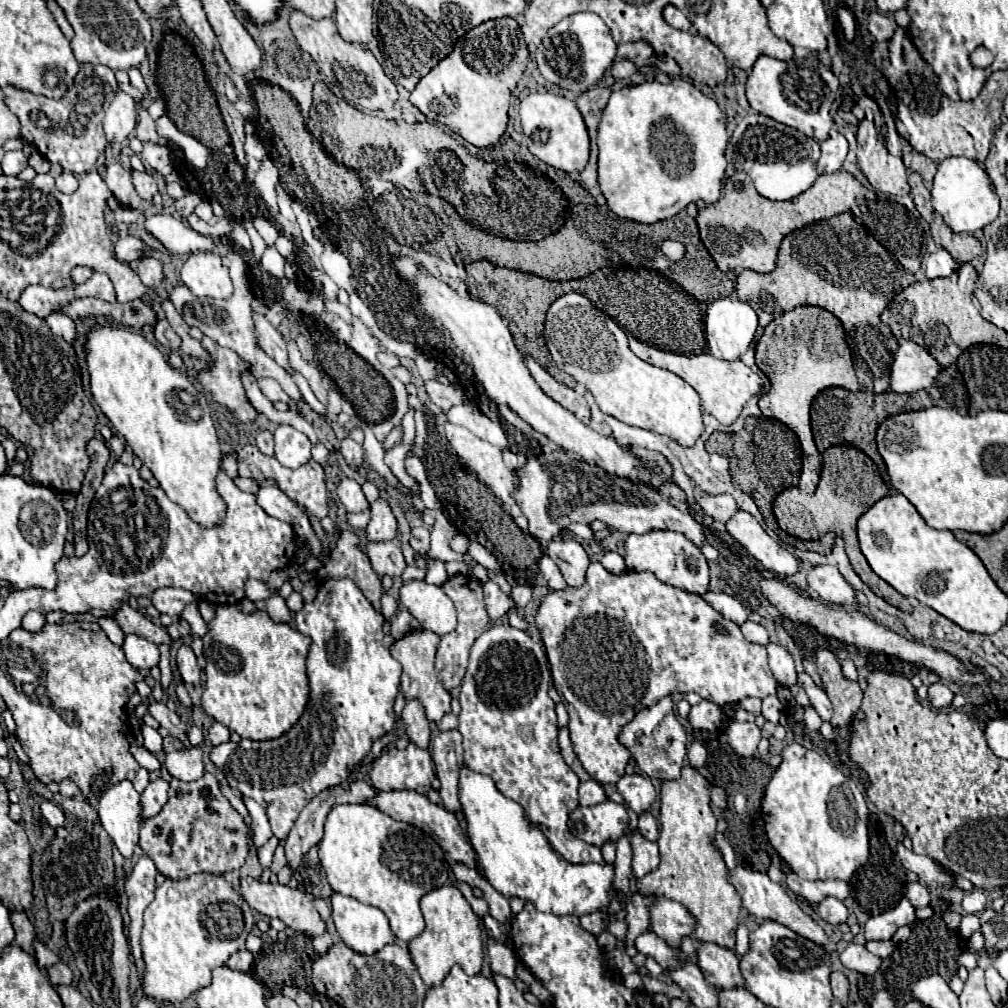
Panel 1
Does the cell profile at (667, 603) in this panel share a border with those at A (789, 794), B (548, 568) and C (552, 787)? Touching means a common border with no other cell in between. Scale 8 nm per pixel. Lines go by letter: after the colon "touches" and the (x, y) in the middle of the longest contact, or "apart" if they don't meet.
A: apart
B: touches (559, 590)
C: touches (548, 663)

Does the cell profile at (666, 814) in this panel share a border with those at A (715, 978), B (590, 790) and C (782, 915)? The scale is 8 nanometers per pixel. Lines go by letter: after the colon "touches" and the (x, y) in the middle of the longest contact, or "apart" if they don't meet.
A: touches (716, 944)
B: apart
C: touches (735, 890)

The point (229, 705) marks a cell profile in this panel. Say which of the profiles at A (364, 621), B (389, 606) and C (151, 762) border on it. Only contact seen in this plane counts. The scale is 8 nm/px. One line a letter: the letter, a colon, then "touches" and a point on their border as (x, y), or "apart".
A: touches (308, 692)
B: apart
C: apart

